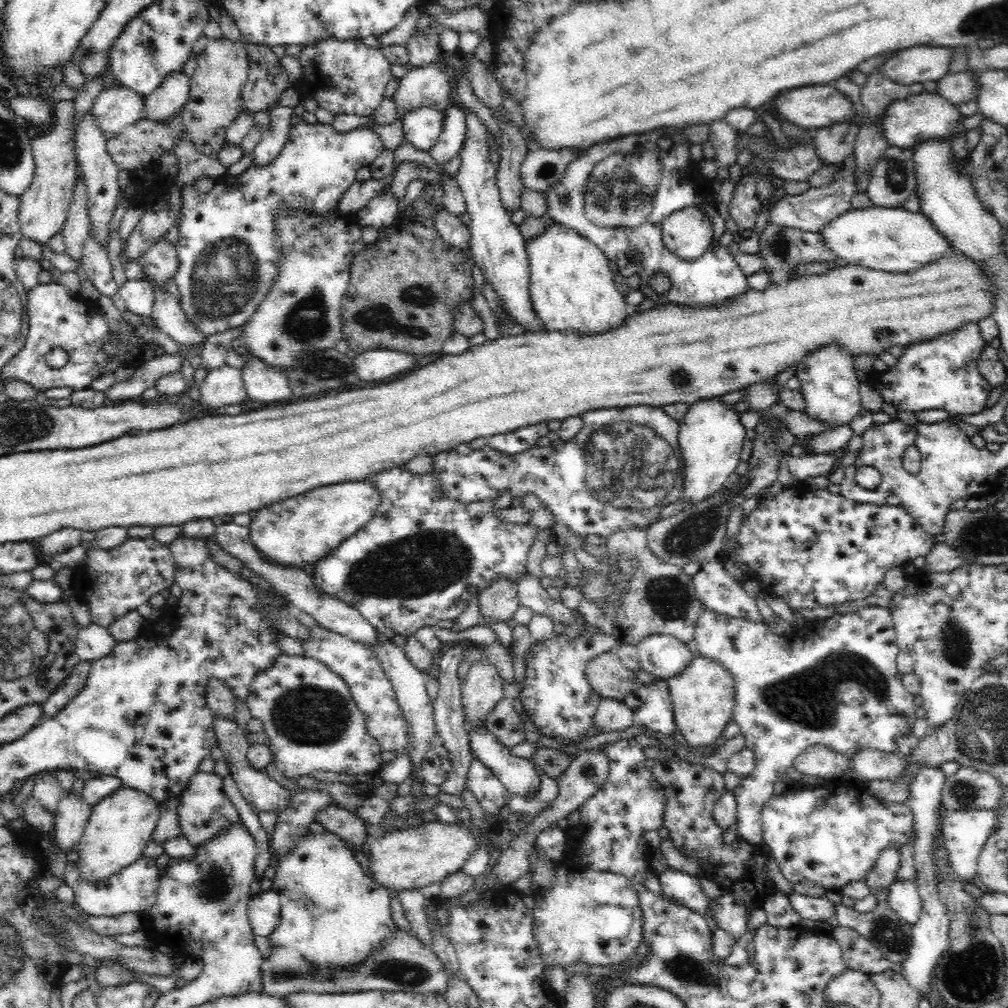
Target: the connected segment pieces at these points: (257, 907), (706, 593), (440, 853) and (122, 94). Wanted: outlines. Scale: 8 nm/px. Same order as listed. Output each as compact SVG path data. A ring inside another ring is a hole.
M272 889L253 894L249 902L248 916L256 936L268 936L280 914L280 895Z
M706 560L700 572L693 576L693 585L705 608L724 614L730 618L765 622L754 598L750 598L724 569L720 560Z
M388 783L384 786L384 790L378 786L375 791L376 796L354 810L356 815L364 817L367 825L365 852L369 860L368 874L372 880L387 889L394 888L397 892L402 892L402 890L421 889L441 882L448 874L460 870L466 858L470 856L470 852L480 846L480 840L454 823L448 824L441 821L426 822L416 829L384 831L380 827L380 822L392 798L390 788L392 786L388 786Z
M117 82L105 88L92 106L92 115L106 137L115 136L124 127L148 118L146 98Z

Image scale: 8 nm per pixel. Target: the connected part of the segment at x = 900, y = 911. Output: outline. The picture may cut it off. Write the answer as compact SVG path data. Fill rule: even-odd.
M896 876L886 889L886 899L890 909L904 919L904 922L916 924L923 904L914 880L902 880Z

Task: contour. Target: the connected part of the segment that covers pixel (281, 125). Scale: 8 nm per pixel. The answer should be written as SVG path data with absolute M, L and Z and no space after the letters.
M276 107L269 116L269 124L254 149L256 165L264 167L270 165L272 160L280 154L287 141L293 116L292 107Z

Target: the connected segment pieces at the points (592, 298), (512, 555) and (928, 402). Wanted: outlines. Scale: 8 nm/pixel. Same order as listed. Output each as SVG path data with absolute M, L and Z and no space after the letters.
M554 221L544 232L526 240L525 249L530 269L528 295L545 330L591 336L627 321L631 308L616 288L608 257L592 241Z
M404 465L391 468L387 471L380 471L378 474L369 475L369 480L381 493L381 503L378 505L376 515L365 524L356 534L350 535L344 542L340 544L331 554L317 561L312 574L312 581L315 586L323 592L323 595L335 596L336 599L347 603L348 606L355 607L377 631L380 635L384 635L392 639L397 634L414 635L417 630L427 626L436 626L439 620L450 620L450 618L458 618L464 612L472 598L472 592L468 590L470 586L480 588L480 591L487 589L493 581L499 580L500 577L507 577L512 583L518 582L523 577L526 570L528 551L530 546L536 540L537 530L526 526L526 524L506 524L504 528L498 528L498 520L494 518L494 508L492 508L492 499L484 499L482 502L461 503L456 500L442 497L442 493L436 494L436 490L440 488L436 475L432 472L425 475L414 475L404 467Z
M968 323L935 339L909 344L895 367L876 373L868 382L874 390L879 391L883 402L892 404L898 412L918 414L920 410L946 410L949 414L978 414L982 412L986 399L992 392L992 387L984 380L977 366L980 353L987 344L984 338L980 337L979 326L976 323Z

